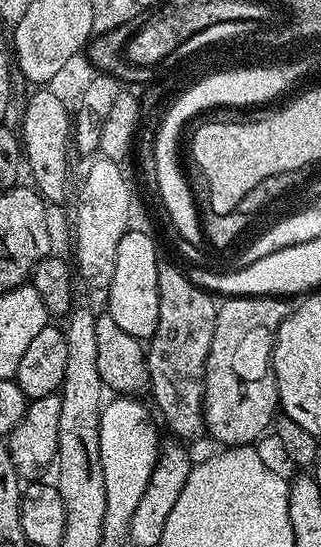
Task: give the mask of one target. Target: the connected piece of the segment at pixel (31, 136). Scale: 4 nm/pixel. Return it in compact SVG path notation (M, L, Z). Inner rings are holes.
M34 89L31 91L34 91L30 95L30 100L27 101L26 103L26 108L23 109L22 111L22 131L20 127L20 146L22 149L22 154L24 156L24 163L25 166L28 168L30 166L30 175L34 180L32 180L32 186L35 191L38 192L39 195L42 196L43 200L47 204L53 205L53 203L58 203L61 201L62 198L65 197L66 195L66 182L69 181L70 179L70 161L66 157L66 143L68 147L68 138L72 129L72 111L71 108L66 108L66 103L64 100L61 99L60 96L57 95L56 92L54 91L46 91L50 89Z

